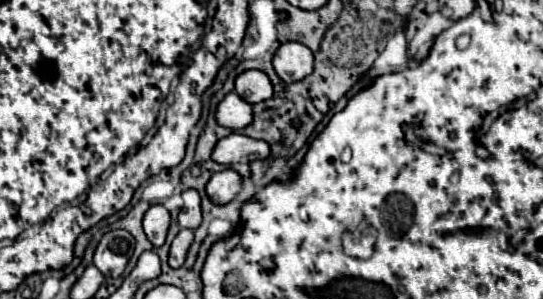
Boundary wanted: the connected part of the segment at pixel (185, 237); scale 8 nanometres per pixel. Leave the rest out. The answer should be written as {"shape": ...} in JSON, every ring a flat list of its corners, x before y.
{"shape":[[179,230,179,234,175,236,175,240,171,242,171,248,169,248,169,266,171,268,181,268,191,242,193,242,193,232]]}

